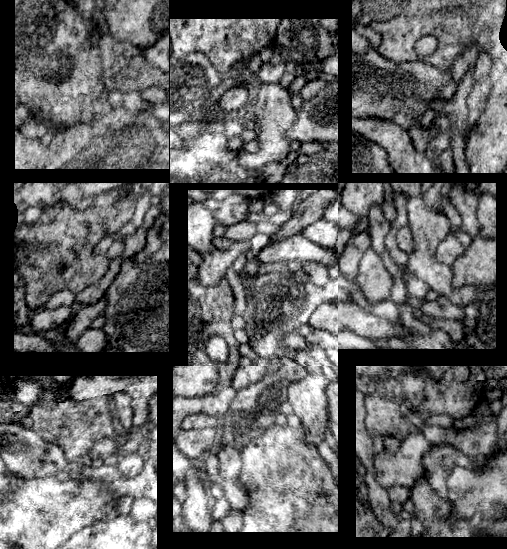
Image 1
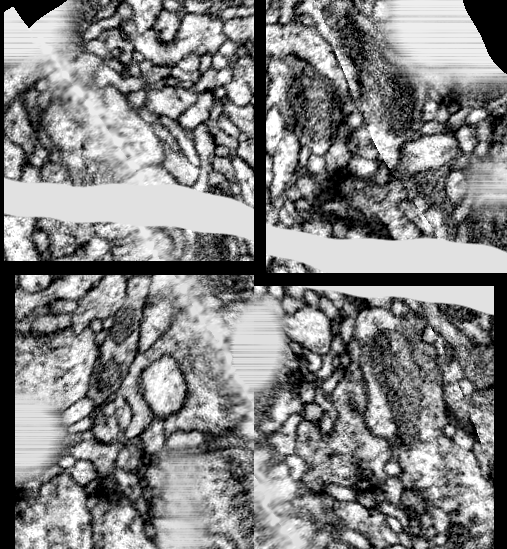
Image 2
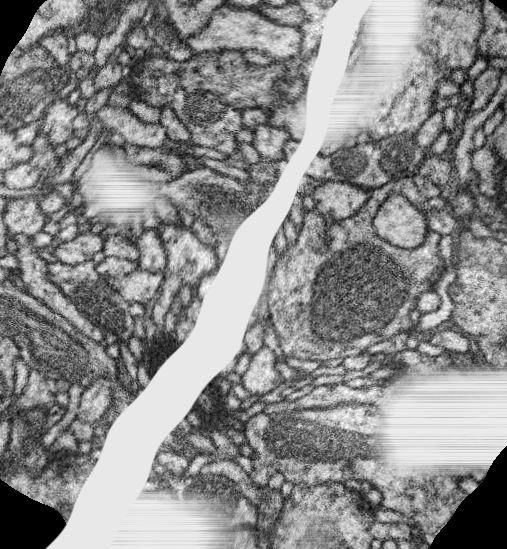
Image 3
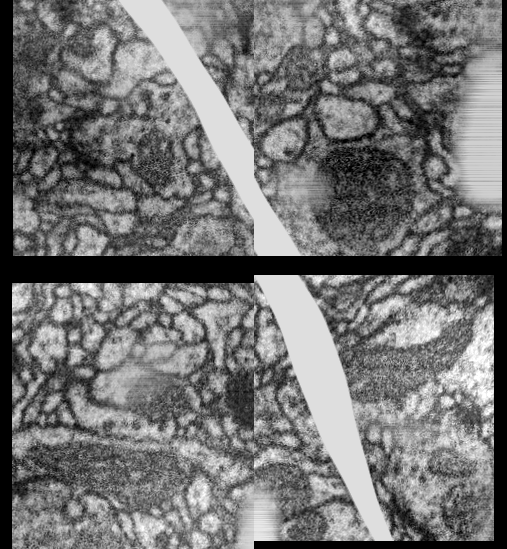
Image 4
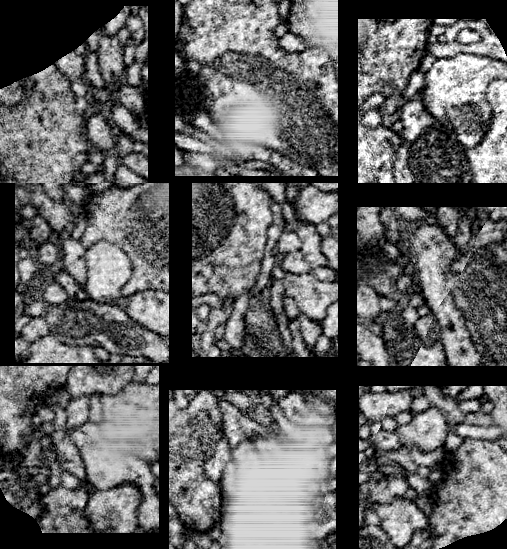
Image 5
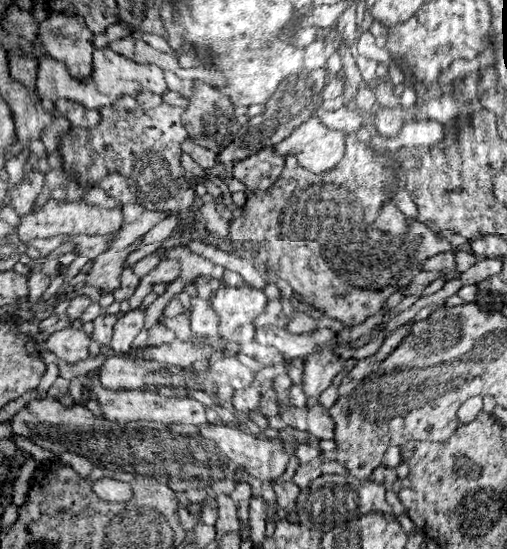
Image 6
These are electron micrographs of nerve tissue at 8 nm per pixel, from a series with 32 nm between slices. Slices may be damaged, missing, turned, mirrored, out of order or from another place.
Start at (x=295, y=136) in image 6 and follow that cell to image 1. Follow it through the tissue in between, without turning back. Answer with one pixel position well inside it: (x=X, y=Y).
(x=189, y=376)

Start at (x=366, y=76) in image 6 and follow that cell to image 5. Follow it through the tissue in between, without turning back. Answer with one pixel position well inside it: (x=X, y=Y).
(x=27, y=266)

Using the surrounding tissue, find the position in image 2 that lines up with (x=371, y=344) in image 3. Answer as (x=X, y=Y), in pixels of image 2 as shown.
(x=286, y=419)

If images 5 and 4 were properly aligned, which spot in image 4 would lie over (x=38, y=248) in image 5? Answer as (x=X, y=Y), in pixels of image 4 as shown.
(x=394, y=64)

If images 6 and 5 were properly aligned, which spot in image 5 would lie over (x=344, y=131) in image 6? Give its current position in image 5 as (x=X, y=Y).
(x=84, y=256)

